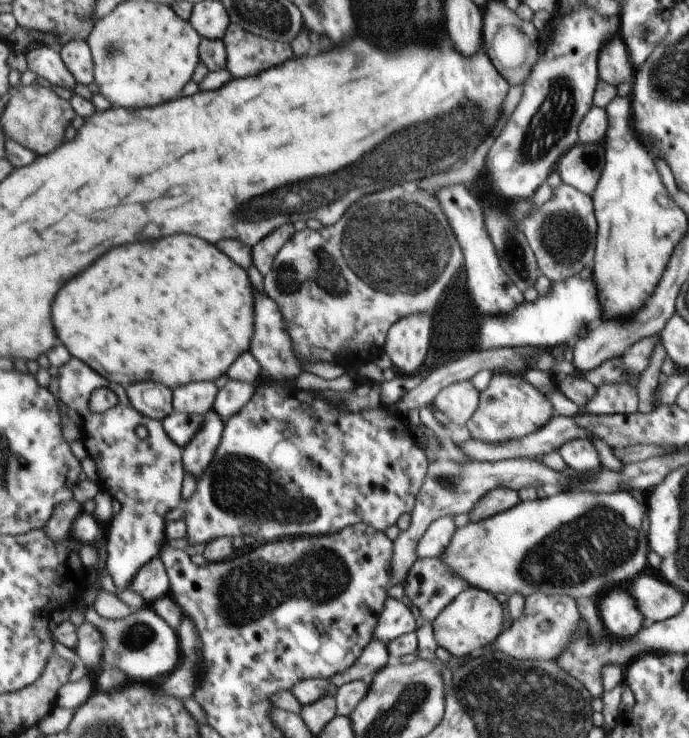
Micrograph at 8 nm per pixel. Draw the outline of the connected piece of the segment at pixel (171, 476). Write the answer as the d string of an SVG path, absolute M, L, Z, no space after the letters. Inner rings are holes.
M73 357L67 365L59 370L59 395L61 400L71 408L74 408L82 417L84 429L81 439L85 443L88 455L98 462L98 474L102 489L110 493L122 504L122 510L111 522L106 534L108 572L120 590L126 590L132 586L140 570L154 558L162 554L162 550L169 542L166 516L169 512L181 506L184 502L184 478L188 478L188 472L184 470L183 452L185 446L176 444L175 439L168 434L163 421L146 416L140 412L128 394L128 390L122 384L110 382L109 378L102 376L88 362ZM100 388L112 388L120 396L120 404L108 412L94 412L90 408L92 396Z

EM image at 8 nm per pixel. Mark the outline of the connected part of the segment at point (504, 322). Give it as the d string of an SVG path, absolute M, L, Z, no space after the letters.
M570 276L562 282L553 282L546 296L538 296L535 302L524 301L516 310L498 316L484 316L478 330L480 350L490 348L552 348L556 344L576 342L578 334L588 328L594 320L602 318L602 306L598 304L598 288L594 279L582 280L580 276Z

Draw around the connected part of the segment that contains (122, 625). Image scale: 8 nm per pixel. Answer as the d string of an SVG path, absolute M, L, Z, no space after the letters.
M146 605L139 612L132 613L128 618L112 620L102 616L95 607L92 607L88 620L98 626L106 640L104 650L104 662L102 667L120 668L128 673L132 682L144 682L152 684L158 676L170 674L180 664L180 647L182 636L170 623L153 609L152 605Z

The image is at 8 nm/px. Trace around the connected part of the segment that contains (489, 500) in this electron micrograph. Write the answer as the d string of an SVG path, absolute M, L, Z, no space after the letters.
M504 487L495 488L478 500L478 504L469 512L470 521L480 522L486 520L486 518L490 518L494 514L516 506L520 501L518 491Z

